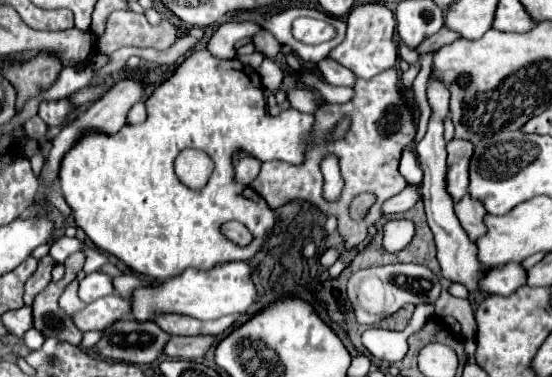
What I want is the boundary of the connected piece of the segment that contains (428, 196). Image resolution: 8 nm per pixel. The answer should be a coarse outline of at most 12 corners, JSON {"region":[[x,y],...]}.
{"region":[[429,76],[431,118],[417,144],[441,276],[479,290],[481,262],[445,190],[449,90]]}

